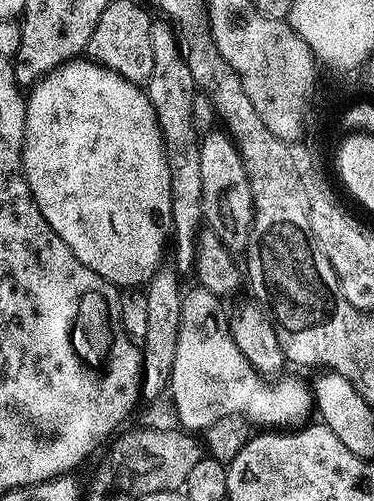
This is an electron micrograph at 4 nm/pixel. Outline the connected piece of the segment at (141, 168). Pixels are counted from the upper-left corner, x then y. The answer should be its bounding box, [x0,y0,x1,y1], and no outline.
[20,58,172,288]

